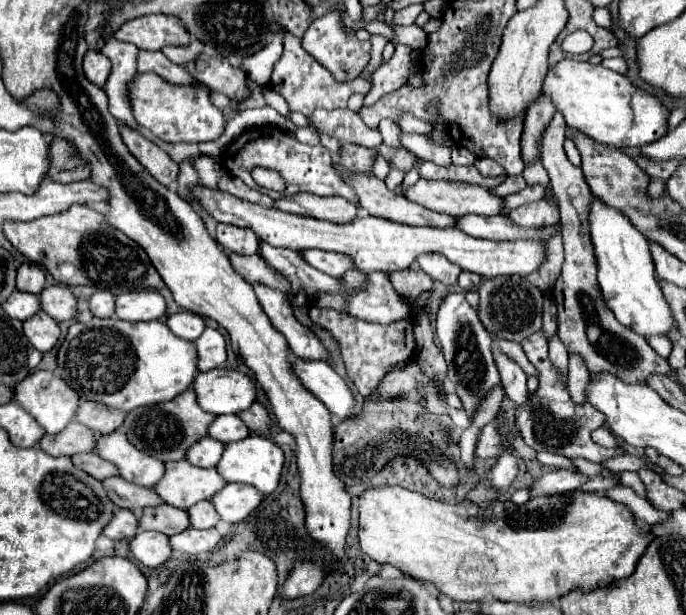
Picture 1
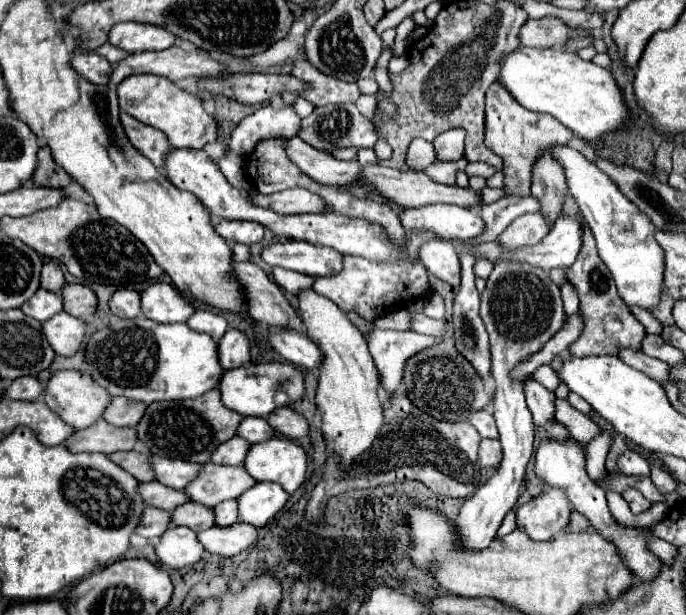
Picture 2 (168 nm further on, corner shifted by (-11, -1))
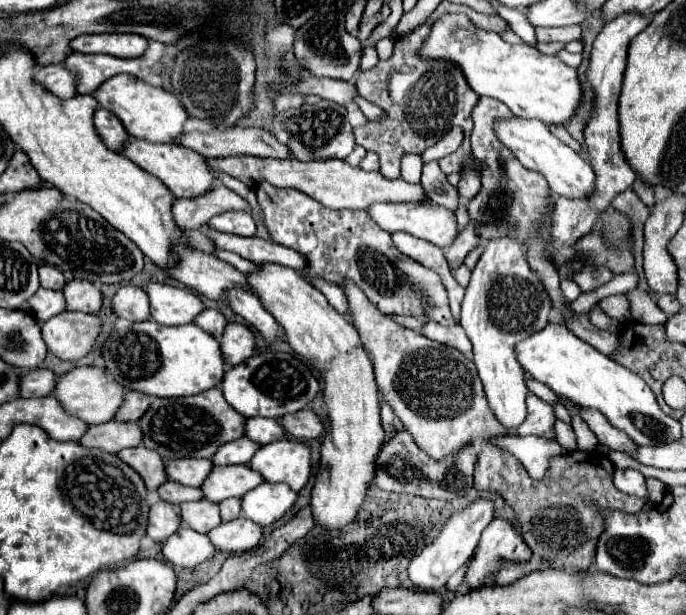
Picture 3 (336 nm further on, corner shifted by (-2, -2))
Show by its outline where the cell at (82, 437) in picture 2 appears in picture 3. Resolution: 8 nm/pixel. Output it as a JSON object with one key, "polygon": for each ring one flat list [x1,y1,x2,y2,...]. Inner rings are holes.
{"polygon":[[106,421,90,427,78,441,88,449,102,449,106,453,118,453,126,447,136,447,142,443,142,429,138,423]]}

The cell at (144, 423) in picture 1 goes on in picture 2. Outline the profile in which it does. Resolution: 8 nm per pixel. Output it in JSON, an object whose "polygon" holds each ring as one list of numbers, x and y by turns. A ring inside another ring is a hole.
{"polygon":[[211,390,199,398,193,400,181,400,181,402,155,402,147,406,145,416,141,418,137,432,139,440,147,444,147,448,157,456,167,458,179,458,179,460,191,460,191,462,209,462,211,452,229,438,237,434,237,428,241,424,243,416,237,412,231,412,219,396,219,390]]}

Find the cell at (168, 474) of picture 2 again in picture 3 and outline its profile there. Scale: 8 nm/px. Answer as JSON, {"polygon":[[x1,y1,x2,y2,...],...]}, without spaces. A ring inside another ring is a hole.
{"polygon":[[174,459,164,461,164,471,170,481,176,481,180,485,188,487,200,487,204,477,210,473,212,461,198,461,198,459]]}

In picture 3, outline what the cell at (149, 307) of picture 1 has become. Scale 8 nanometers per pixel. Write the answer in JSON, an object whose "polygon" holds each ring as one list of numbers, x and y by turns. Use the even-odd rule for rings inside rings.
{"polygon":[[148,283,146,293,150,299,150,319,160,325,190,323,204,309,194,293,166,283]]}

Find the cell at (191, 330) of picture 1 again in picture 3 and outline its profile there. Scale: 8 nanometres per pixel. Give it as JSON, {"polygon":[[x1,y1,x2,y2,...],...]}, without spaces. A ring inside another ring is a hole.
{"polygon":[[204,309,204,311,194,319,194,323,196,323,198,327,202,327,206,333,210,333,212,337,216,337,216,339,220,339,220,335,222,335,222,331,224,331,224,327,226,327,224,315,222,315,220,311,216,311,216,309]]}

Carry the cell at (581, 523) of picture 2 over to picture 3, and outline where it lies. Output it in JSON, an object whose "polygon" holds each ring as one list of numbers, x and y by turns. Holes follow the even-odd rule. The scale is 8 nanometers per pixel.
{"polygon":[[484,441,474,469,474,487,478,491,498,491,516,511,522,537,530,545,532,555,564,569,588,569,592,565,594,545,602,533,602,517,598,517,596,509,590,509,586,501,594,499,598,507,622,509,626,513,638,513,646,503,642,497,626,495,614,487,612,461,600,451,572,451,554,457,546,481,534,481,516,457]]}

